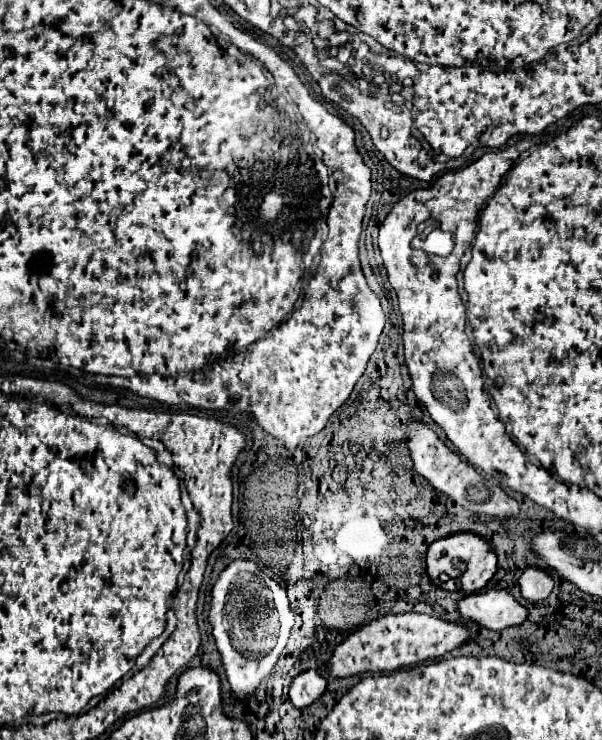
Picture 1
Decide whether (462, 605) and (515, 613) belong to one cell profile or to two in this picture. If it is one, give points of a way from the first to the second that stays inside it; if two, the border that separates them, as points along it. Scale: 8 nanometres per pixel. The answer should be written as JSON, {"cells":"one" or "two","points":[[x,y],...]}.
{"cells":"one","points":[[488,613],[508,606]]}

